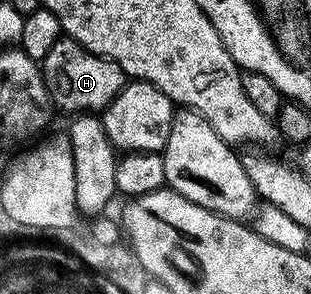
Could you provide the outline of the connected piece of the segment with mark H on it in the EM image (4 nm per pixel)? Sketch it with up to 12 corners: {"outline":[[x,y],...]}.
{"outline":[[59,38],[41,63],[54,109],[102,112],[123,70]]}

